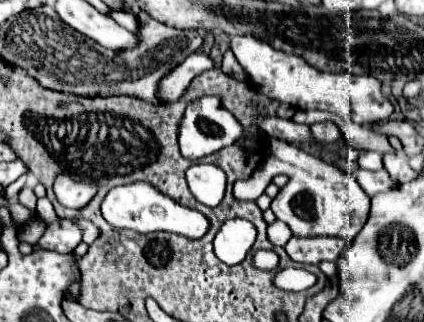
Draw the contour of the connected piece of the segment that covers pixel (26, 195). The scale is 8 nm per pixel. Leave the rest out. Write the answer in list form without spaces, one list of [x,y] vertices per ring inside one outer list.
[[[23,188],[21,192],[19,192],[19,204],[23,204],[25,208],[29,208],[31,212],[35,210],[35,202],[37,202],[37,196],[33,194],[33,190],[31,188]]]

